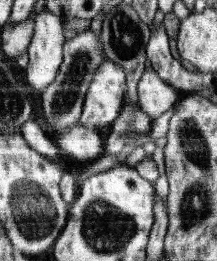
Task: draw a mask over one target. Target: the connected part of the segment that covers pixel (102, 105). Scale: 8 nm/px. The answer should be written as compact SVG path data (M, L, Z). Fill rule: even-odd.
M108 59L102 61L88 85L79 123L94 130L112 124L122 109L127 89L124 68Z

